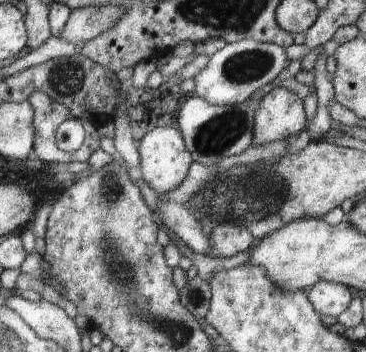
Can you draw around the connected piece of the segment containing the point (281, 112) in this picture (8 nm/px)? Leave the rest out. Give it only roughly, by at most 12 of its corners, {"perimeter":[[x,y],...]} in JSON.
{"perimeter":[[271,90],[255,110],[254,146],[306,129],[302,99]]}

